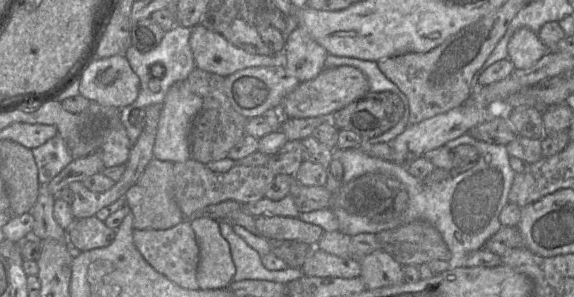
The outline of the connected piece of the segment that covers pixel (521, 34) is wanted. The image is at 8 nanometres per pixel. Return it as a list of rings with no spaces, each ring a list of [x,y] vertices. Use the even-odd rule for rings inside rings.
[[[525,27],[512,35],[507,49],[508,59],[513,63],[515,70],[530,68],[549,50],[537,33]]]

